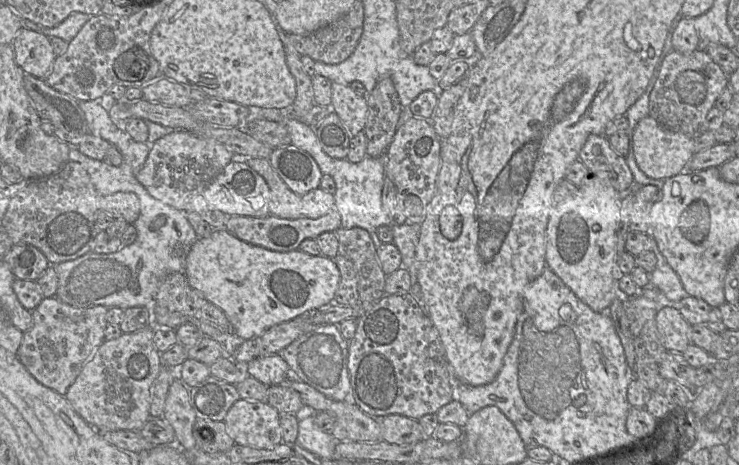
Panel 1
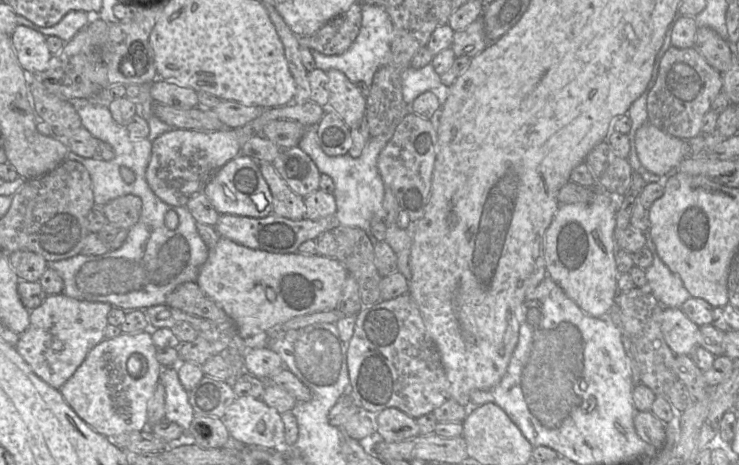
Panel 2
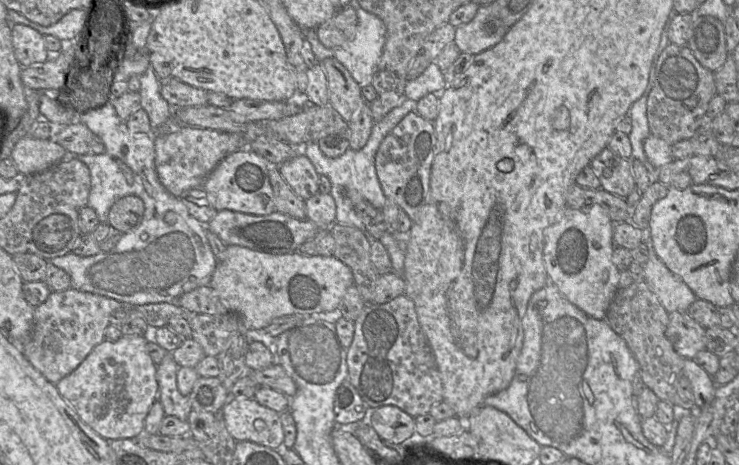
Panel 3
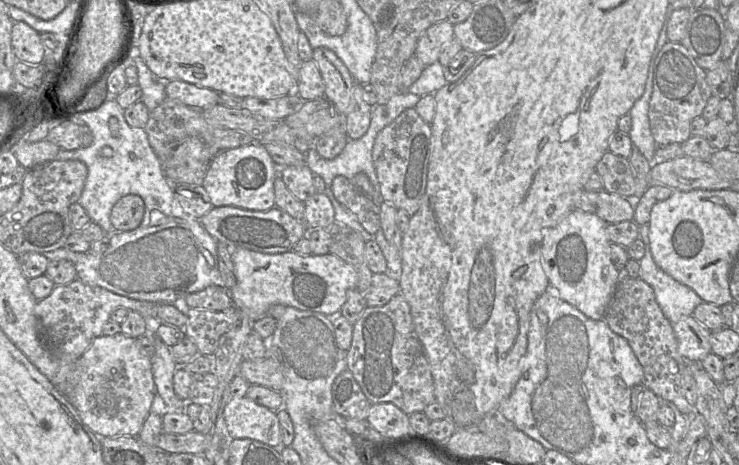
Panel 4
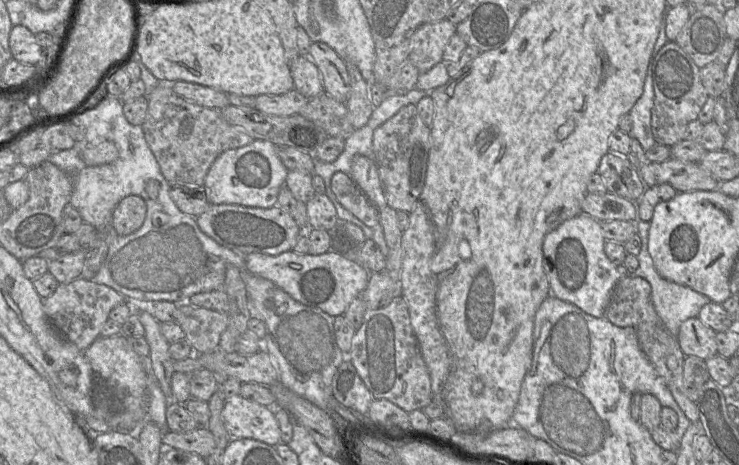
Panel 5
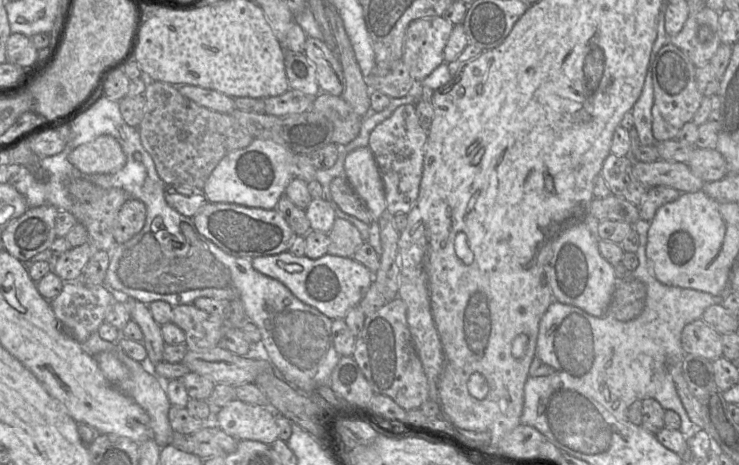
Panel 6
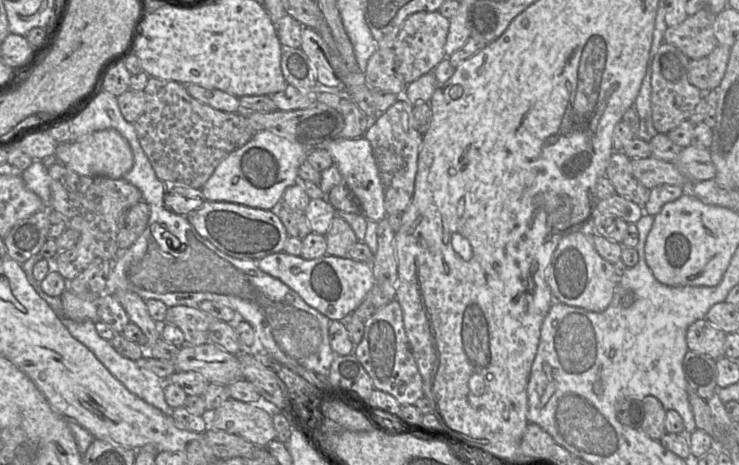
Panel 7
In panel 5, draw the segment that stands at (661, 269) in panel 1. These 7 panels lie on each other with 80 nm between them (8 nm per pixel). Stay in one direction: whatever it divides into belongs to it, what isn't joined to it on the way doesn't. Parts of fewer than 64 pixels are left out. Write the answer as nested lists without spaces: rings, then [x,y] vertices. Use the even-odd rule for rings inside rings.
[[[637,220],[636,227],[642,245],[640,253],[637,256],[639,267],[635,273],[631,275],[642,277],[650,283],[654,308],[670,333],[677,337],[681,324],[687,319],[697,317],[701,308],[711,301],[707,296],[700,294],[689,287],[677,284],[662,277],[656,270],[648,251],[650,222]]]

